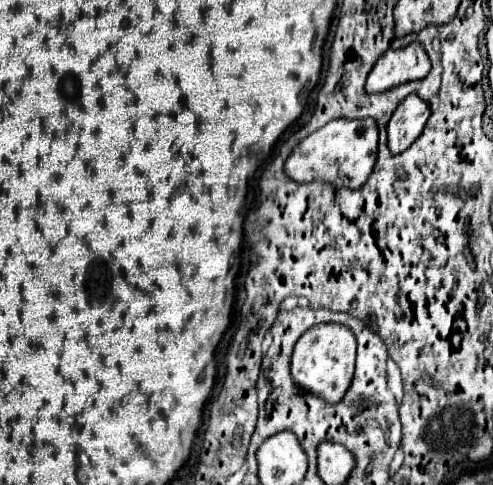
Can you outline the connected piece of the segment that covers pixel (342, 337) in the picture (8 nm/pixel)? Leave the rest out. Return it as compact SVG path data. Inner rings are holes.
M335 322L317 324L297 340L291 358L291 376L307 392L321 396L327 402L339 402L353 380L355 350L357 350L357 340L351 328Z

